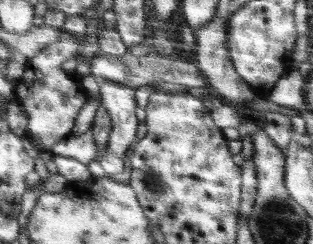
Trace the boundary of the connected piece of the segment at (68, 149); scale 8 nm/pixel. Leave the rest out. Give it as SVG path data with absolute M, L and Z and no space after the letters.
M92 127L80 136L70 134L63 140L58 141L49 151L50 155L62 155L72 157L81 163L88 165L96 159L97 146L93 137Z

